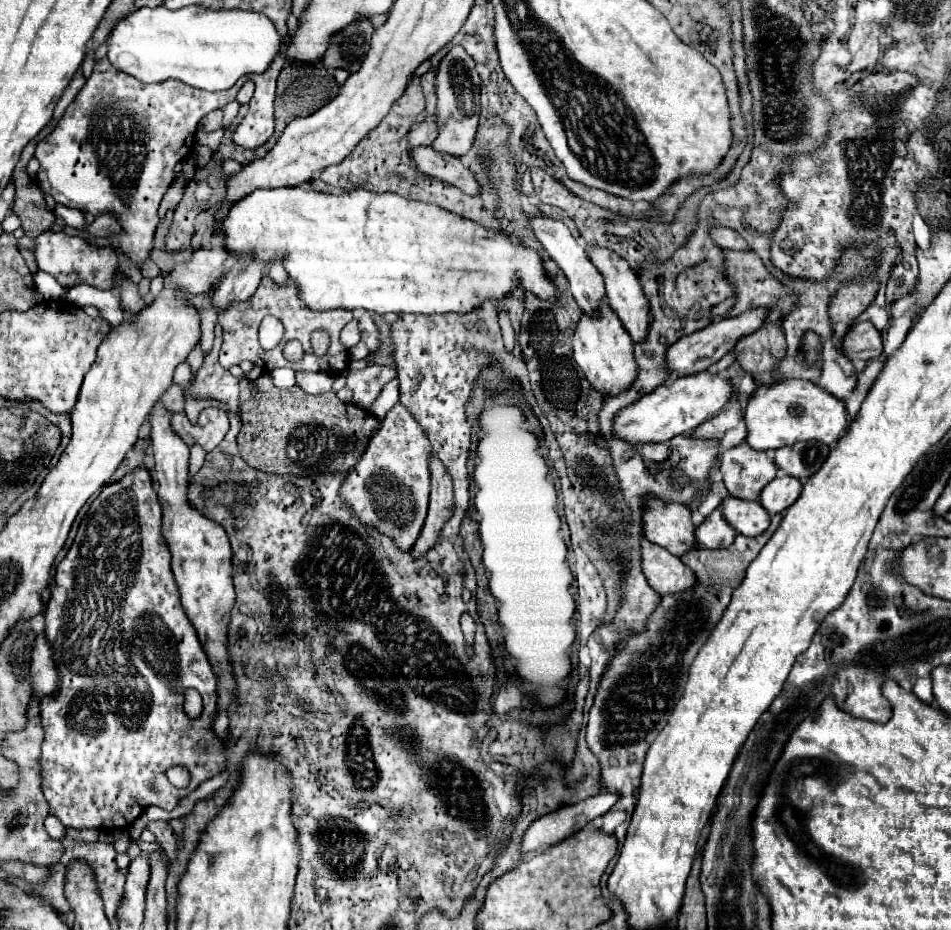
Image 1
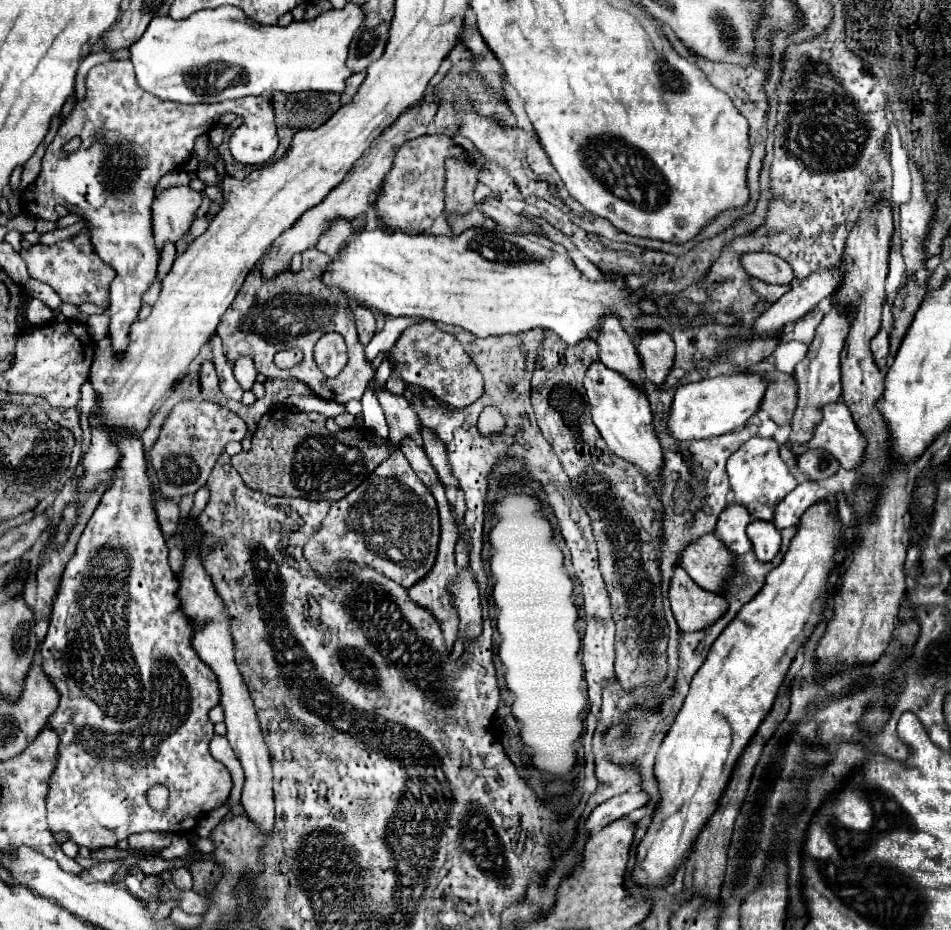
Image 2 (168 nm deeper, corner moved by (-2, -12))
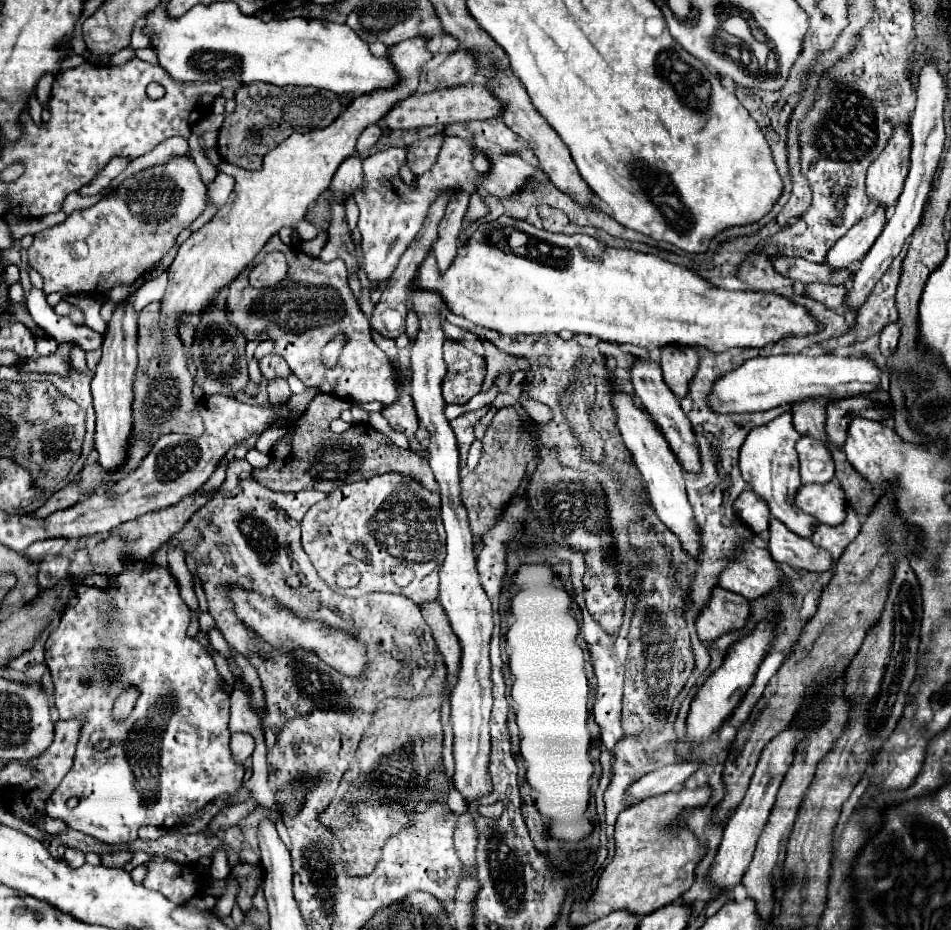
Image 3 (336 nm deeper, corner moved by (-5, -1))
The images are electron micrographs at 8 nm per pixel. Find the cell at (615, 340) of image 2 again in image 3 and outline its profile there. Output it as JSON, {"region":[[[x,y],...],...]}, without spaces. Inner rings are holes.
{"region":[[[636,359],[634,367],[632,367],[632,383],[636,389],[636,397],[640,401],[640,405],[648,411],[648,415],[652,417],[652,421],[656,423],[656,427],[660,429],[660,433],[664,433],[664,439],[668,441],[670,449],[674,451],[674,455],[678,457],[678,461],[682,463],[684,471],[690,473],[700,473],[702,471],[702,463],[700,463],[700,453],[698,453],[698,441],[694,437],[694,429],[688,421],[688,417],[684,415],[680,401],[676,399],[676,395],[666,387],[662,371],[656,363],[646,361],[646,359]]]}

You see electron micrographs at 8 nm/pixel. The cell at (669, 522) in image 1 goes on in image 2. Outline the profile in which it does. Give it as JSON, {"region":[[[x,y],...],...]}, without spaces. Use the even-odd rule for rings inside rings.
{"region":[[[707,534],[695,540],[695,544],[687,544],[687,548],[679,552],[679,566],[699,586],[719,594],[719,588],[727,578],[729,566],[733,564],[733,558],[735,556],[731,556],[731,552],[723,544],[719,544],[713,534]]]}

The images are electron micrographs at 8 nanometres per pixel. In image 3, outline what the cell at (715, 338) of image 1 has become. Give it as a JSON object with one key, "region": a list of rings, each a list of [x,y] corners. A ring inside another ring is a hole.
{"region":[[[870,209],[866,217],[862,217],[826,255],[826,265],[832,269],[854,267],[870,245],[880,237],[886,225],[886,209]]]}

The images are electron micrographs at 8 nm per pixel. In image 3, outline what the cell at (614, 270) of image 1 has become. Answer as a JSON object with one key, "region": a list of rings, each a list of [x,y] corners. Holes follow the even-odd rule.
{"region":[[[664,347],[662,351],[662,373],[666,385],[676,393],[676,397],[686,397],[690,391],[690,381],[698,371],[698,353],[692,347]]]}

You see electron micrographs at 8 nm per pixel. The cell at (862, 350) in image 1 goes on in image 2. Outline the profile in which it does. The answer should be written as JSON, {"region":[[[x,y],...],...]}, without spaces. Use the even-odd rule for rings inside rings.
{"region":[[[879,330],[877,336],[871,340],[871,352],[877,366],[883,370],[887,364],[887,354],[889,354],[889,334],[885,330]]]}

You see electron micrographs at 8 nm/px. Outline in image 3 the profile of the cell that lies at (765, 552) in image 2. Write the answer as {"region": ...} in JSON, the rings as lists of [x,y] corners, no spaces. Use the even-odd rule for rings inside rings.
{"region":[[[774,517],[770,519],[770,553],[778,563],[812,573],[830,571],[834,563],[826,549],[814,545],[810,539],[798,537]]]}

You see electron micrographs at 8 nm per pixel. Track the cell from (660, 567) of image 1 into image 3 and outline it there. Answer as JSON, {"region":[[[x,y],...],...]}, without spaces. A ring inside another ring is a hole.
{"region":[[[716,587],[710,603],[700,613],[696,629],[702,641],[716,641],[724,633],[742,629],[750,615],[750,601],[742,595]]]}

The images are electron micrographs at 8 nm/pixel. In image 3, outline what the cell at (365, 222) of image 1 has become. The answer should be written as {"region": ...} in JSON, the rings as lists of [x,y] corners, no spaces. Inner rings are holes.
{"region":[[[502,215],[494,223],[480,223],[480,229],[466,245],[466,255],[456,257],[446,273],[438,271],[436,259],[430,253],[418,269],[416,283],[422,289],[438,291],[448,309],[456,315],[462,315],[476,325],[496,329],[504,335],[586,333],[596,335],[602,341],[630,343],[648,351],[678,345],[706,347],[714,353],[724,353],[732,347],[764,347],[786,337],[804,337],[824,329],[824,325],[810,315],[810,311],[778,293],[720,289],[698,273],[656,255],[606,247],[588,235],[550,233],[508,215]],[[512,231],[526,233],[526,243],[520,253],[512,251],[508,245]]]}

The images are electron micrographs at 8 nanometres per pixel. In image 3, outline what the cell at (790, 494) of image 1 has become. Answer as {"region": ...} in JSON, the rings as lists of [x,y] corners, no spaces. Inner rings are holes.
{"region":[[[838,481],[804,485],[796,495],[796,507],[814,515],[824,525],[840,525],[846,519],[846,497]]]}

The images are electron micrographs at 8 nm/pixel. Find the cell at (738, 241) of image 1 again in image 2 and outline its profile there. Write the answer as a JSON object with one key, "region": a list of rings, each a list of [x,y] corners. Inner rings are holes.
{"region":[[[747,252],[741,256],[743,268],[753,276],[769,284],[791,284],[793,270],[779,256],[767,252]]]}

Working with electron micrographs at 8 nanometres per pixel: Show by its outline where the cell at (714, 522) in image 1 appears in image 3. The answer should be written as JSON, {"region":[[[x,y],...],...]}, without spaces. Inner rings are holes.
{"region":[[[746,489],[734,503],[734,511],[738,517],[758,535],[768,531],[770,527],[770,509],[766,501],[762,501],[752,489]]]}

